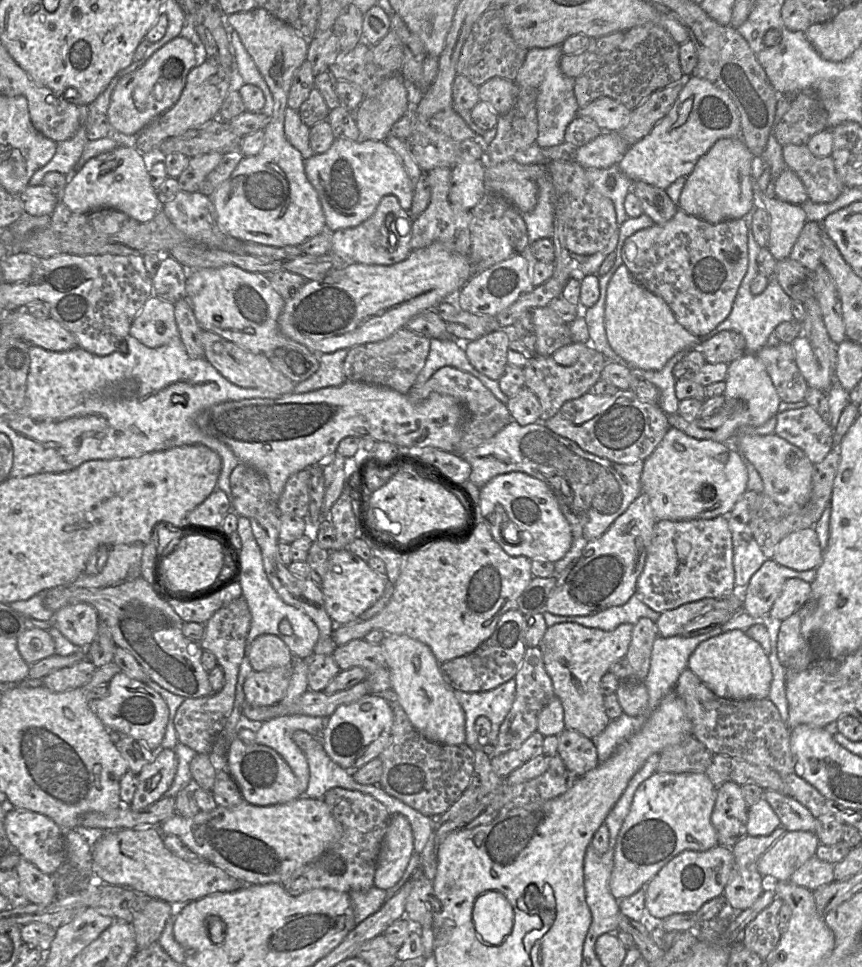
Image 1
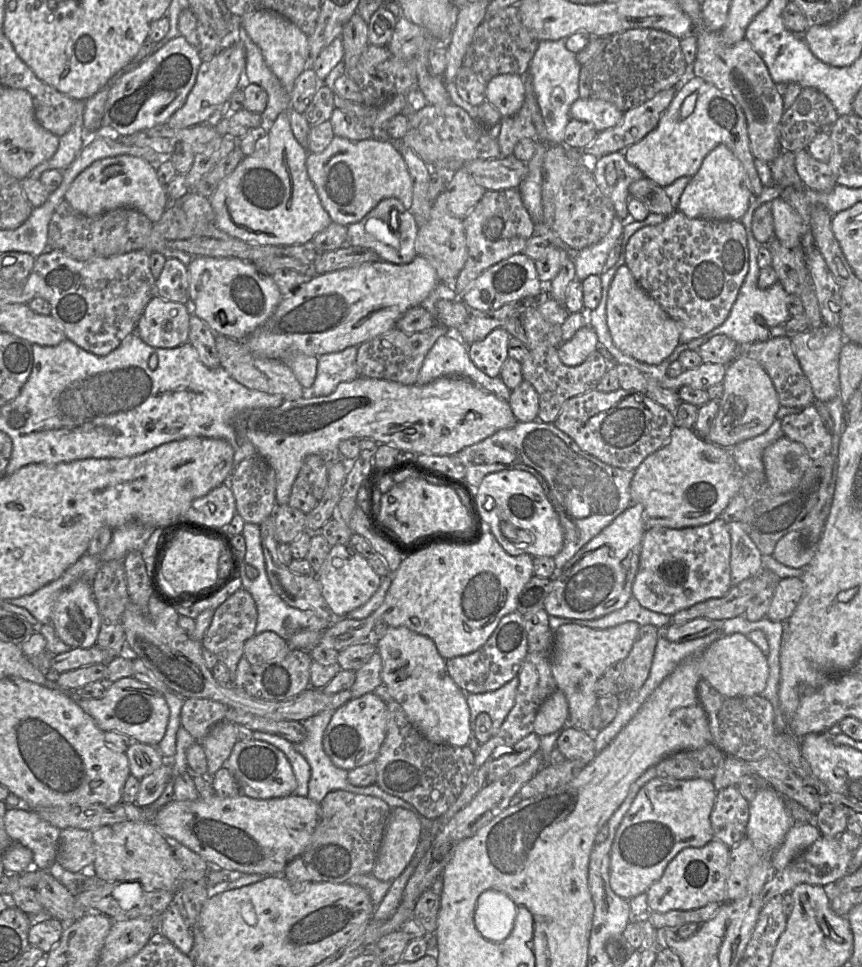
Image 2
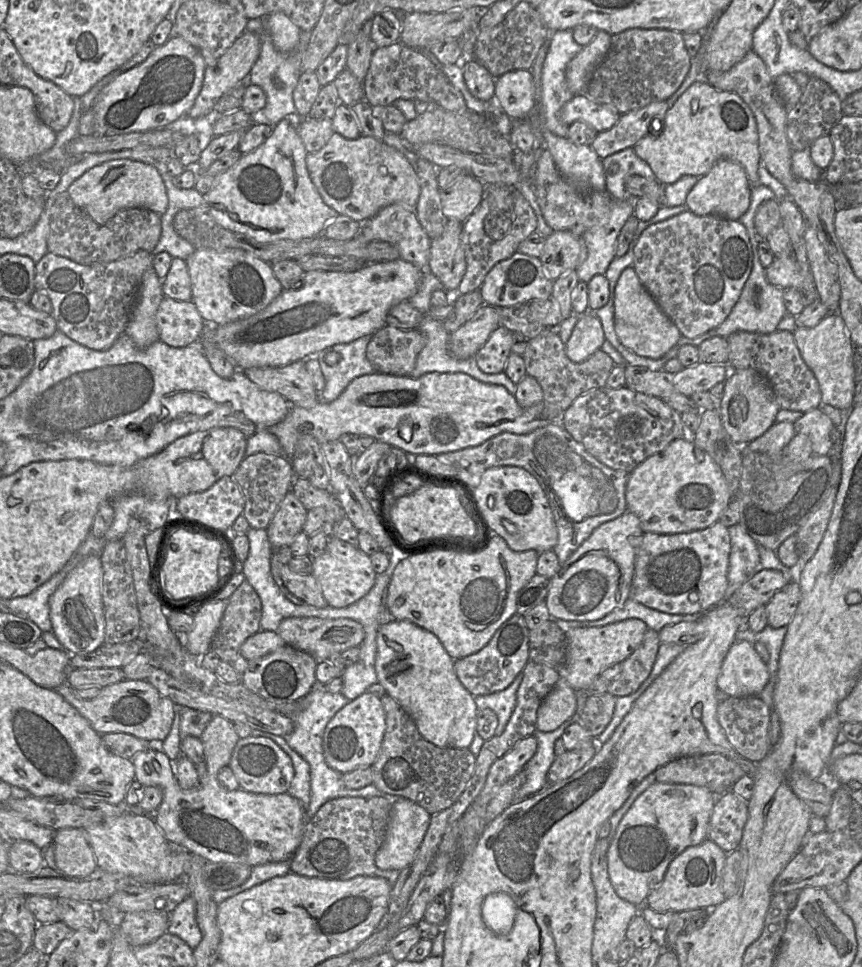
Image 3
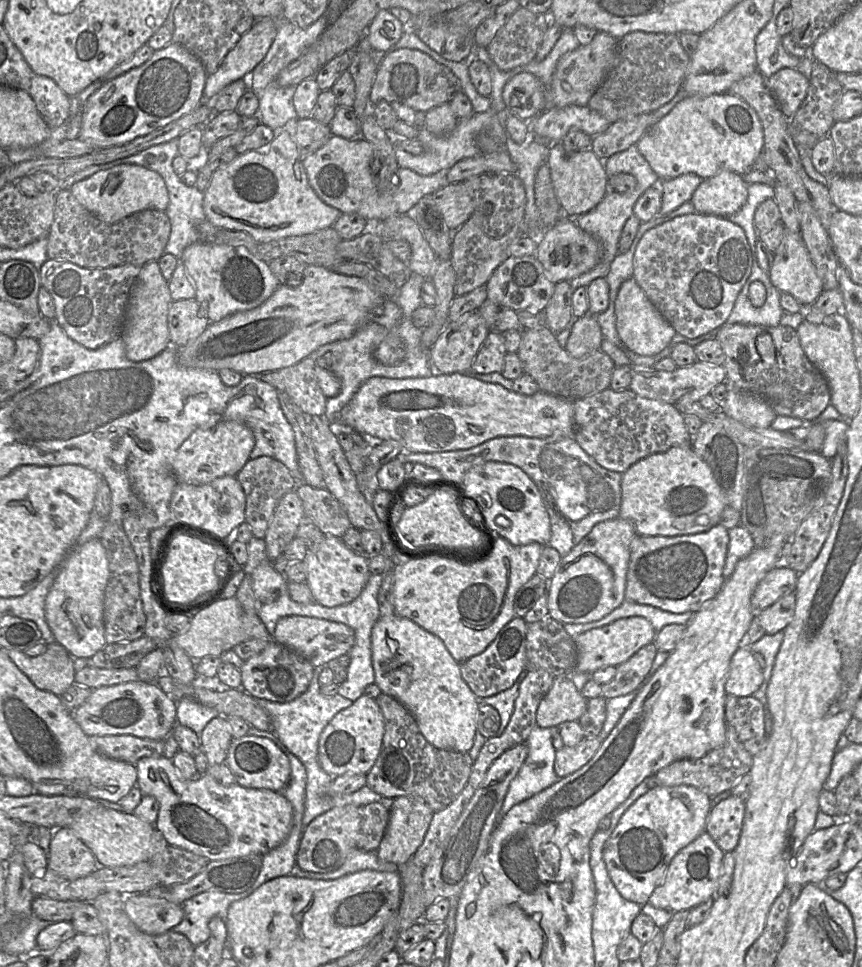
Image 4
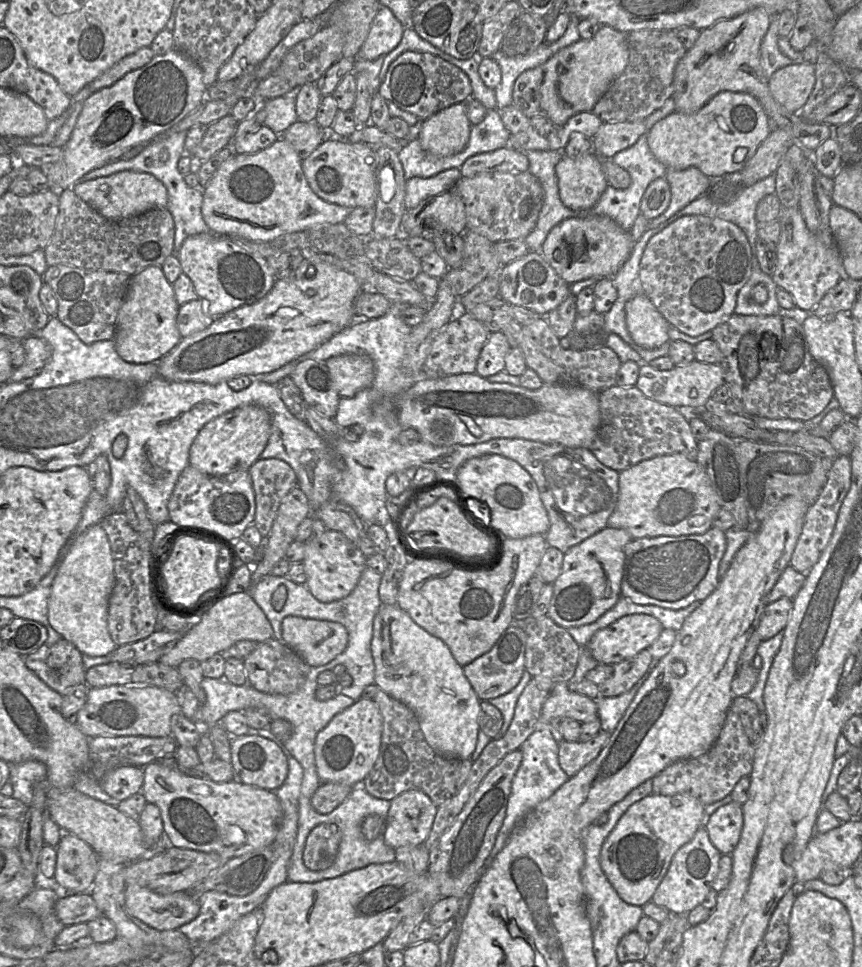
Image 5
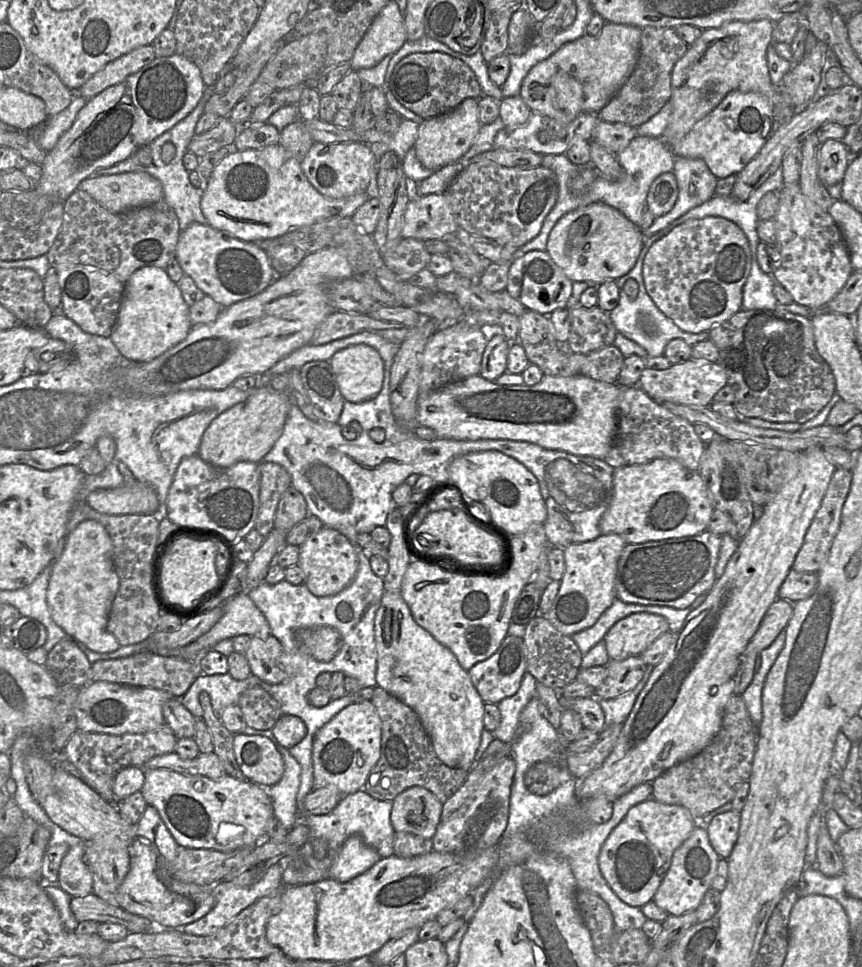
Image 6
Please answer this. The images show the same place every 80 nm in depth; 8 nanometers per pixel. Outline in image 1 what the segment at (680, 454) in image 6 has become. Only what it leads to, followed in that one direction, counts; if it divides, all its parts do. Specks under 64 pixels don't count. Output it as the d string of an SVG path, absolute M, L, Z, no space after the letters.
M620 389L611 396L601 396L587 392L578 398L568 400L553 417L542 422L554 433L575 442L584 451L619 464L633 464L644 461L671 428L668 415L657 403L641 401L632 390Z

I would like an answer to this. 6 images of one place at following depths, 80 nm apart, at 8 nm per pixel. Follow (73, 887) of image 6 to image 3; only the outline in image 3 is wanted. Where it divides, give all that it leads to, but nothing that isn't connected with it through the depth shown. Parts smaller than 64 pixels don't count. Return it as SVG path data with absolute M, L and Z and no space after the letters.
M85 828L56 830L53 847L56 870L67 876L86 876L97 868Z

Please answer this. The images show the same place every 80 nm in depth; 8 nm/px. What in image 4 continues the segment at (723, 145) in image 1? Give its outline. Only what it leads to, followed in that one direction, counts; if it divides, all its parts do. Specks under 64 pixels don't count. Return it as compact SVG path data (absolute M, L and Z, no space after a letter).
M723 170L704 179L690 202L696 213L728 218L745 204L748 196L747 185L738 173Z

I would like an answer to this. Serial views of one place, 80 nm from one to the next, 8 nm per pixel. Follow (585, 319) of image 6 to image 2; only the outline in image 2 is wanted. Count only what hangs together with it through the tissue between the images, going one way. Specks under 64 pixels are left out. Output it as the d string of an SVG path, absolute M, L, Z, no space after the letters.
M587 324L580 328L570 340L558 347L558 355L566 366L578 366L598 348L598 336L595 330Z

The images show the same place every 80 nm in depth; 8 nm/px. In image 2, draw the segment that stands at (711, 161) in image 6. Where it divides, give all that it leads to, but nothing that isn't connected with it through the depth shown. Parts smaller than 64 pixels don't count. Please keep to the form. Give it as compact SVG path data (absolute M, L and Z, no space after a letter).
M692 74L678 91L661 116L657 126L638 143L623 152L627 162L638 168L647 179L661 187L672 184L683 176L694 176L704 158L719 144L723 144L741 162L753 196L759 196L764 188L755 168L755 158L750 149L745 115L730 95Z

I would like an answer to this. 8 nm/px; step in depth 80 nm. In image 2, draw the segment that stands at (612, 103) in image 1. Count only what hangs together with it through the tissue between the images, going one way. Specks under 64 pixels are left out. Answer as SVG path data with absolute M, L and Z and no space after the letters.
M578 98L570 108L571 119L591 124L599 133L617 126L624 112L605 100Z

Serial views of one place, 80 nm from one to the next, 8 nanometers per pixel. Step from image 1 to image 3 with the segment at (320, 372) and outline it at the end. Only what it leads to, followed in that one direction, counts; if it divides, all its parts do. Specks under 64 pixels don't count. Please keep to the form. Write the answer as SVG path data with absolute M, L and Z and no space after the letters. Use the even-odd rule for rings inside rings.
M371 336L360 337L350 343L336 344L315 354L325 378L325 387L319 393L319 402L330 403L336 400L355 378L376 373L366 357L366 348ZM328 352L340 355L337 364L330 366L325 362Z

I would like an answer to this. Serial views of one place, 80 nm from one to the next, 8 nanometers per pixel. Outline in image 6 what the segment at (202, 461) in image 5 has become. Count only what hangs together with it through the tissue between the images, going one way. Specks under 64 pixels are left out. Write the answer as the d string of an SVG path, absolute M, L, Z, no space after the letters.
M269 384L267 386L258 386L247 400L221 413L210 423L203 433L197 455L217 468L228 468L241 461L263 462L263 457L272 449L283 432L291 405L286 395L272 389Z

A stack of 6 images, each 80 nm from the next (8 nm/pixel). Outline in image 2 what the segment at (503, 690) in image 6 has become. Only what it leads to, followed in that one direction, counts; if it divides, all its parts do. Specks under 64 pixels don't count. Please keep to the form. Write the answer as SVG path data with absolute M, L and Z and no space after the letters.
M518 612L505 615L498 626L478 650L446 660L450 677L465 693L494 691L518 675L528 653L528 634L523 616Z

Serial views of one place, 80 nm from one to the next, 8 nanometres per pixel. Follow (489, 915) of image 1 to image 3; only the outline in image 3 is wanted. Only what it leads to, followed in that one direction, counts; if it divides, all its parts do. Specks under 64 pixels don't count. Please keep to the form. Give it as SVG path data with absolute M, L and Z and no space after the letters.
M492 893L485 897L482 919L489 930L496 935L506 935L514 925L517 906L506 893Z

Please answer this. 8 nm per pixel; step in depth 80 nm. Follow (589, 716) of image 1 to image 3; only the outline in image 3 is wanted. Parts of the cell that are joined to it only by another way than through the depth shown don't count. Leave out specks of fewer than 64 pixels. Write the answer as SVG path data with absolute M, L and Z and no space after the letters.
M631 618L601 627L569 629L566 634L567 654L565 665L558 669L560 676L575 691L588 690L595 678L607 667L622 663L641 644L649 628L640 619Z

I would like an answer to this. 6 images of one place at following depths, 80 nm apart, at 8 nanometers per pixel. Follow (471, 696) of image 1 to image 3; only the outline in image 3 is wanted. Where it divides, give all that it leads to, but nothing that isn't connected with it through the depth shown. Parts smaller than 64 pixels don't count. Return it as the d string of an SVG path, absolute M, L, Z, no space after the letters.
M523 671L520 672L514 681L504 690L488 695L474 696L478 710L484 708L492 709L498 717L498 725L495 735L500 736L516 706L516 695L519 685L523 679Z

